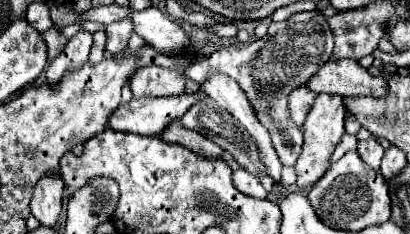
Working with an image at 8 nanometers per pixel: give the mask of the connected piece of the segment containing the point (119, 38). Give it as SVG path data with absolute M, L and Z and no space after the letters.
M124 18L120 22L112 22L106 26L106 52L118 54L128 48L128 40L132 36L132 20Z

